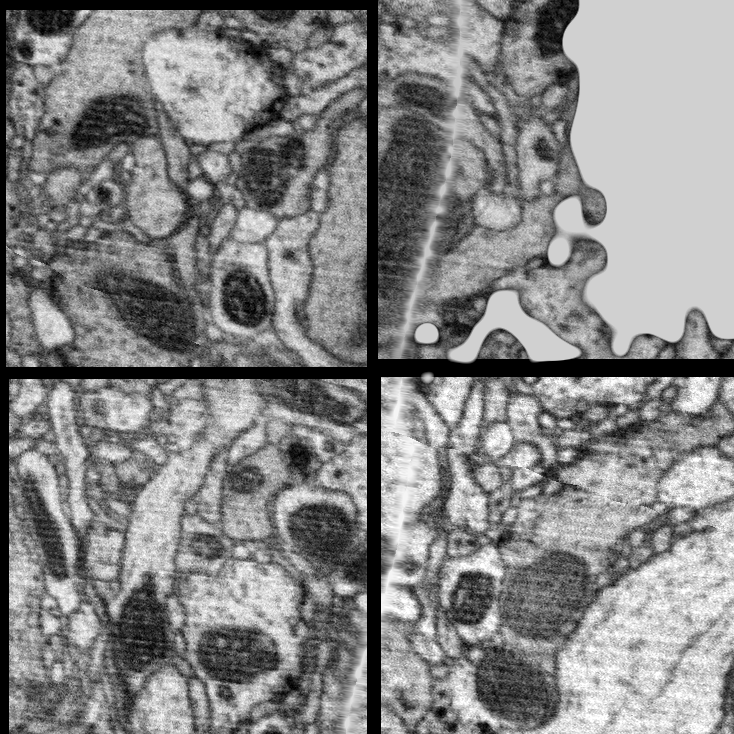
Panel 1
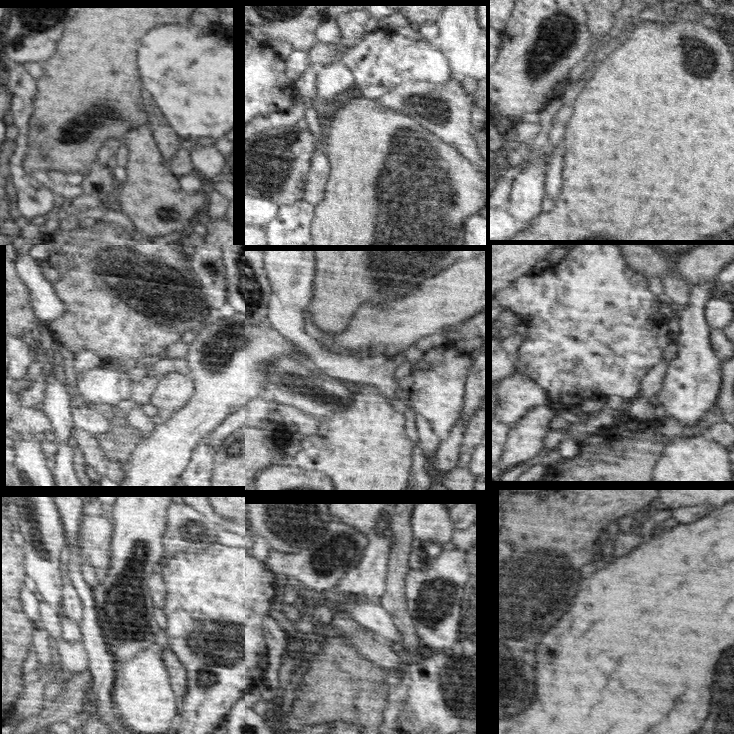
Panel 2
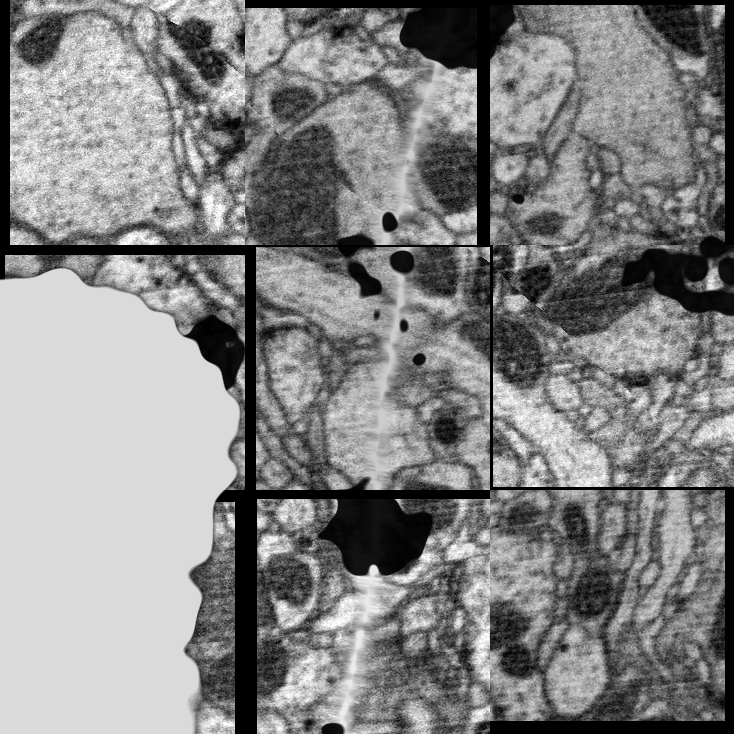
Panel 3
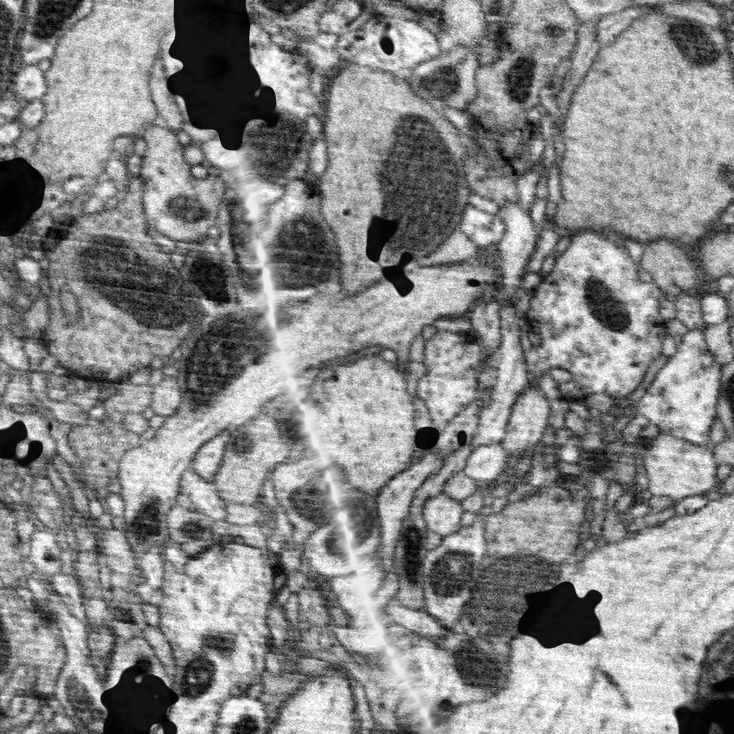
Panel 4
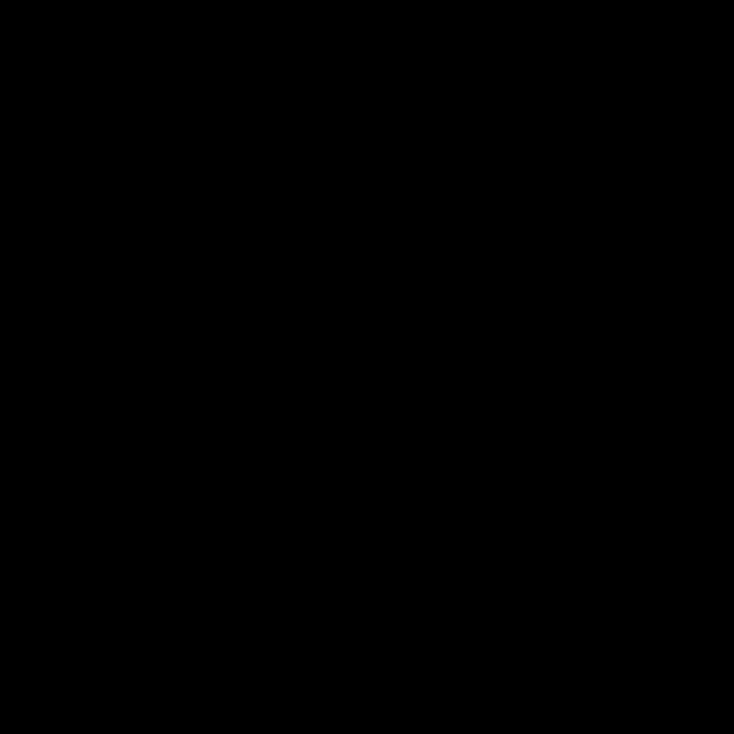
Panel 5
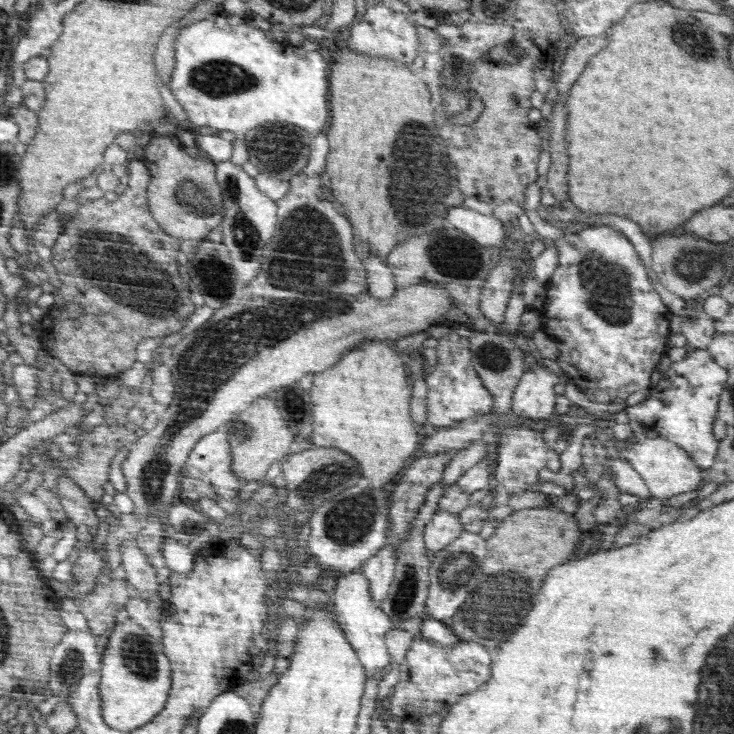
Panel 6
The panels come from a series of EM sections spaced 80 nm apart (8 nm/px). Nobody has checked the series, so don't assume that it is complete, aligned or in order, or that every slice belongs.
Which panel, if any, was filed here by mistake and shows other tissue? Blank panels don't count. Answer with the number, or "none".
none

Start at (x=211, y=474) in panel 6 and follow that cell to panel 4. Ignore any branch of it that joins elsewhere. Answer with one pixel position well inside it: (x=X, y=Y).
(x=209, y=461)

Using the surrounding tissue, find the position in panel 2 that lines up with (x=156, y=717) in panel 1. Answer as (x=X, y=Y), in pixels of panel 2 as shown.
(x=141, y=702)

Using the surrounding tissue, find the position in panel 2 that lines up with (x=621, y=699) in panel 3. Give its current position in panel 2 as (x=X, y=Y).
(x=97, y=717)

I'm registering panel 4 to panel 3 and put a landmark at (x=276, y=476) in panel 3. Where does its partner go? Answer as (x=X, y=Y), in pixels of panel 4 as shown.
(x=461, y=482)

